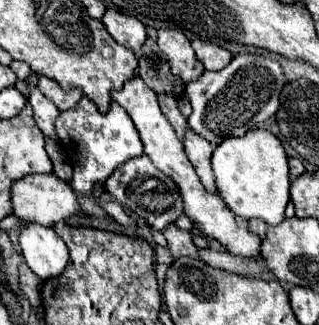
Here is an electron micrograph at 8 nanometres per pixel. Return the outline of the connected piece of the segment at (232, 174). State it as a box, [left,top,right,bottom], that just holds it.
[212,130,290,224]

